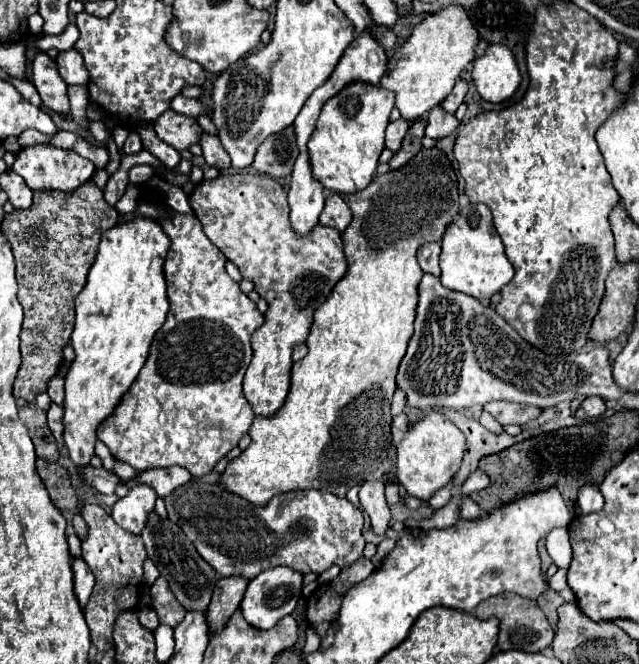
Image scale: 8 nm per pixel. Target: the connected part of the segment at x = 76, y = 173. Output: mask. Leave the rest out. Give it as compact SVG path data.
M39 144L37 148L19 150L13 164L13 172L23 176L33 192L47 192L47 190L71 192L95 174L95 166L91 164L91 160L83 160L81 156L75 156L75 152L63 152L63 148L51 148L47 144Z

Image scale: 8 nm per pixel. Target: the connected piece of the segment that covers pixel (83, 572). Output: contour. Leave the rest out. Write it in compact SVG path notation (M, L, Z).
M81 558L73 560L73 574L75 574L75 584L73 584L75 596L79 600L79 606L85 608L85 604L93 592L93 586L95 586L95 576Z

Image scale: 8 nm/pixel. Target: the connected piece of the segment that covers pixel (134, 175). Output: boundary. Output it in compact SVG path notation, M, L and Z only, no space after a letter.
M133 166L129 170L129 182L131 184L145 184L147 180L151 180L155 176L155 170L151 166Z

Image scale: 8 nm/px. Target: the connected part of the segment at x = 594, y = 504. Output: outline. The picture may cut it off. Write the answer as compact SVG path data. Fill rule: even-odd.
M583 486L579 490L577 508L581 514L593 514L603 508L603 494L599 492L599 486Z

